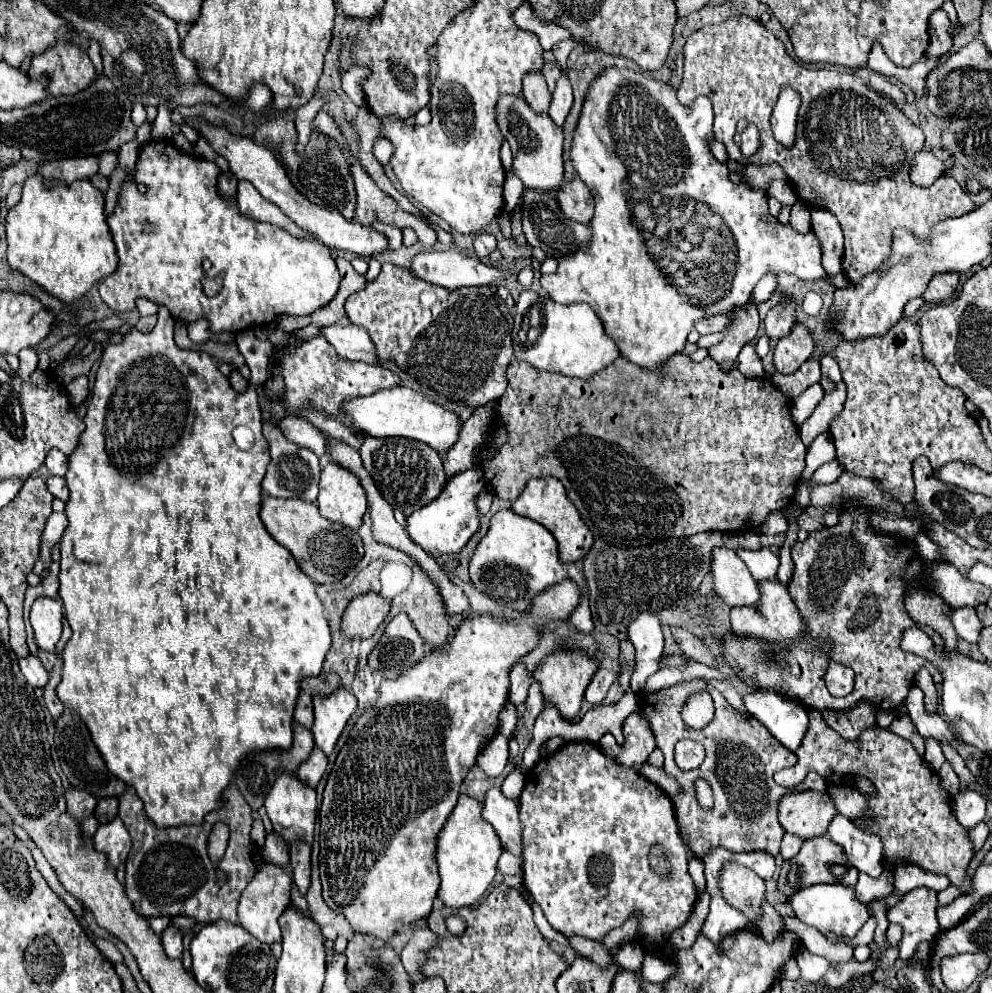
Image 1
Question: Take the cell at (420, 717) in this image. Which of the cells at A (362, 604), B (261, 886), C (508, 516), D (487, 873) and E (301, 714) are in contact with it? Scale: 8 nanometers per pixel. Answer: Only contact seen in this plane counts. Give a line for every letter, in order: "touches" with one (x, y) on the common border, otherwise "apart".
A: apart
B: apart
C: touches (548, 587)
D: touches (436, 845)
E: apart

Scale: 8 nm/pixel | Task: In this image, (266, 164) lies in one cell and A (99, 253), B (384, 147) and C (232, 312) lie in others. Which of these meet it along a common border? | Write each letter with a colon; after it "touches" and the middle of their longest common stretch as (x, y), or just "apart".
A: apart
B: apart
C: touches (323, 242)

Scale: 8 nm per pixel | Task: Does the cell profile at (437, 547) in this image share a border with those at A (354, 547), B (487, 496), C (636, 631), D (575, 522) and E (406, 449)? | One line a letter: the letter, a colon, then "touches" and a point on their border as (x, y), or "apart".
A: apart
B: touches (476, 501)
C: apart
D: apart
E: touches (431, 501)

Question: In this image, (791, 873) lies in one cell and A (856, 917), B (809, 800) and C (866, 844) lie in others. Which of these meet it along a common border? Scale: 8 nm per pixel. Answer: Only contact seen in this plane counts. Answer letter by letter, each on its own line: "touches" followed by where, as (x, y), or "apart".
A: touches (820, 883)
B: touches (814, 837)
C: touches (843, 852)

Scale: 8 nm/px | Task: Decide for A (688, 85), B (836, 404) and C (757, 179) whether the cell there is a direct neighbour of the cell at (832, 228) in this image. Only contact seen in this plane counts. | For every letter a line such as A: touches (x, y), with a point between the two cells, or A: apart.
A: touches (841, 230)
B: apart
C: apart

